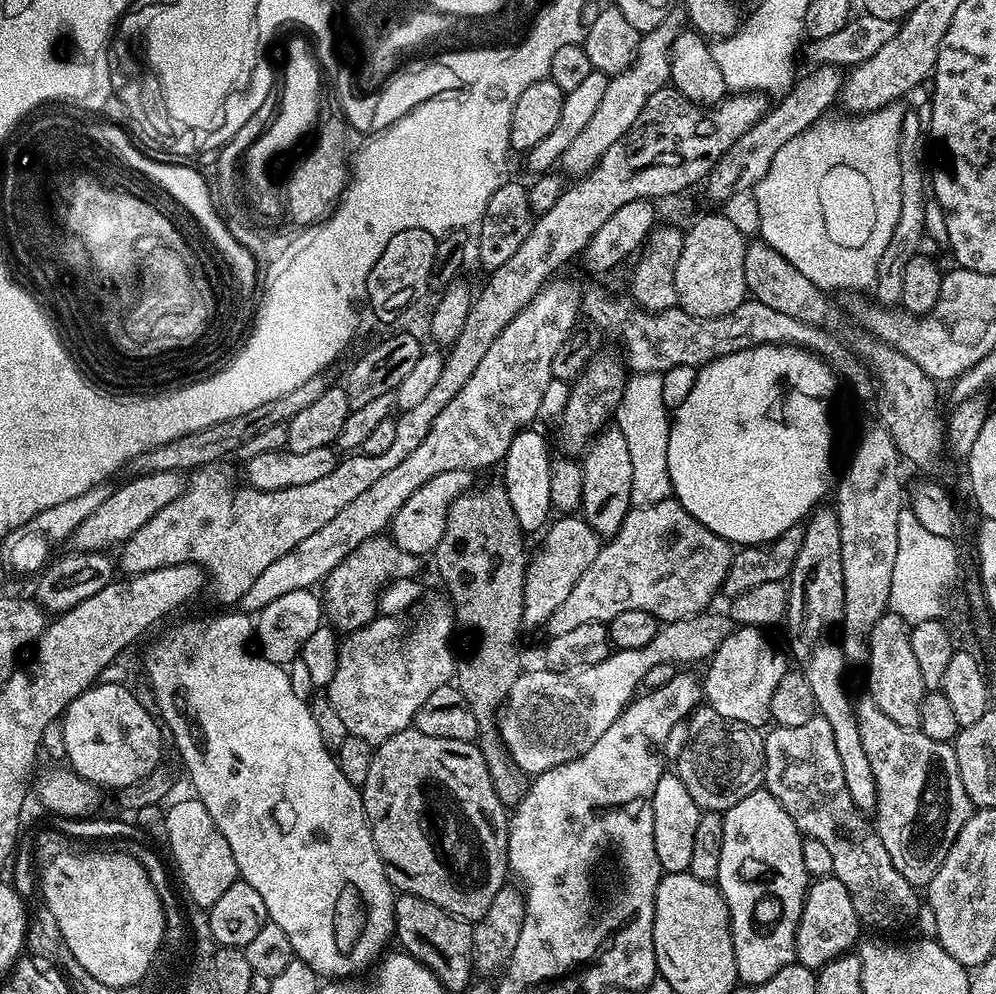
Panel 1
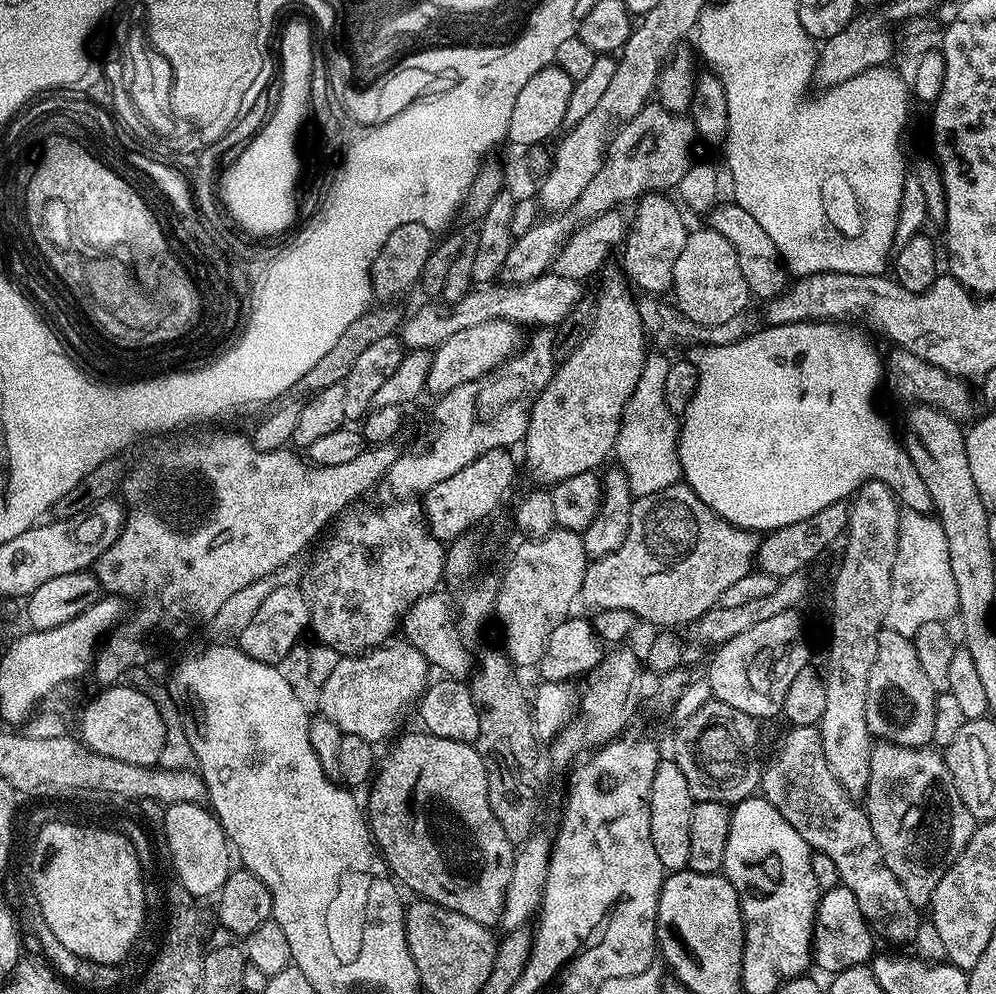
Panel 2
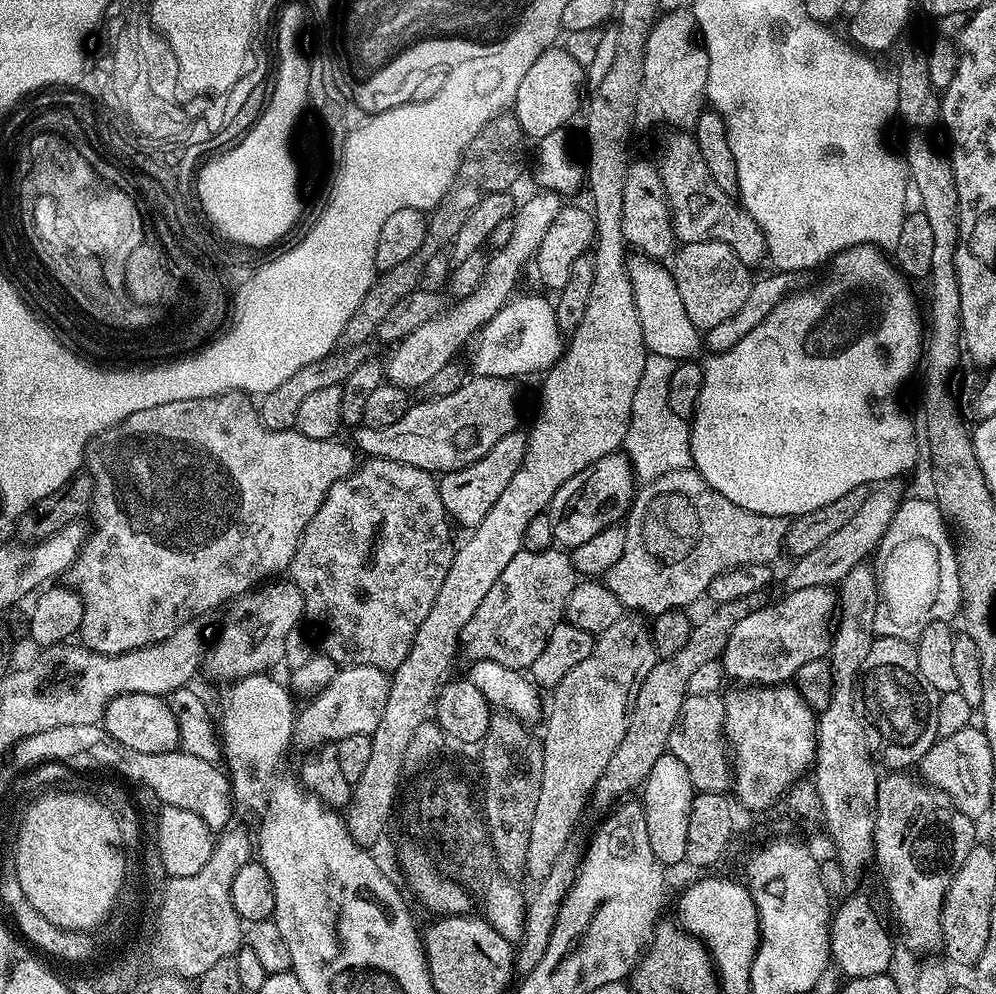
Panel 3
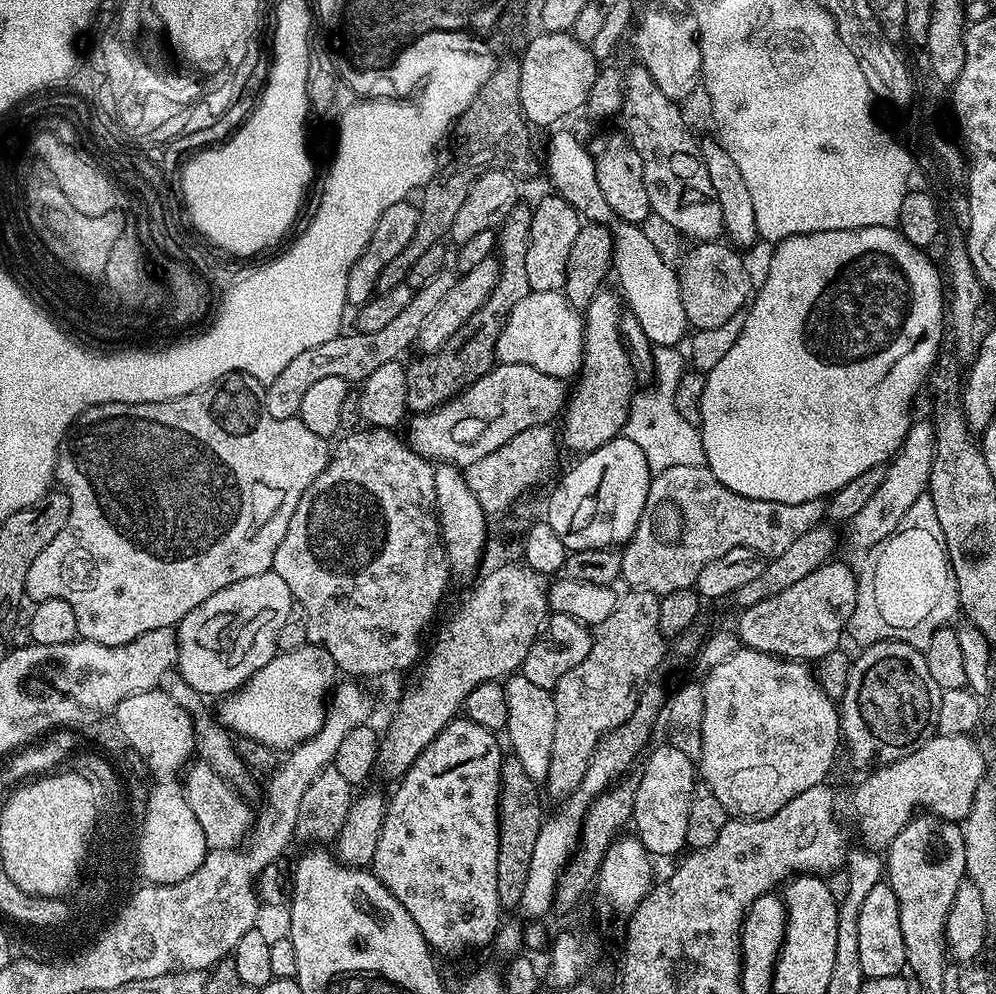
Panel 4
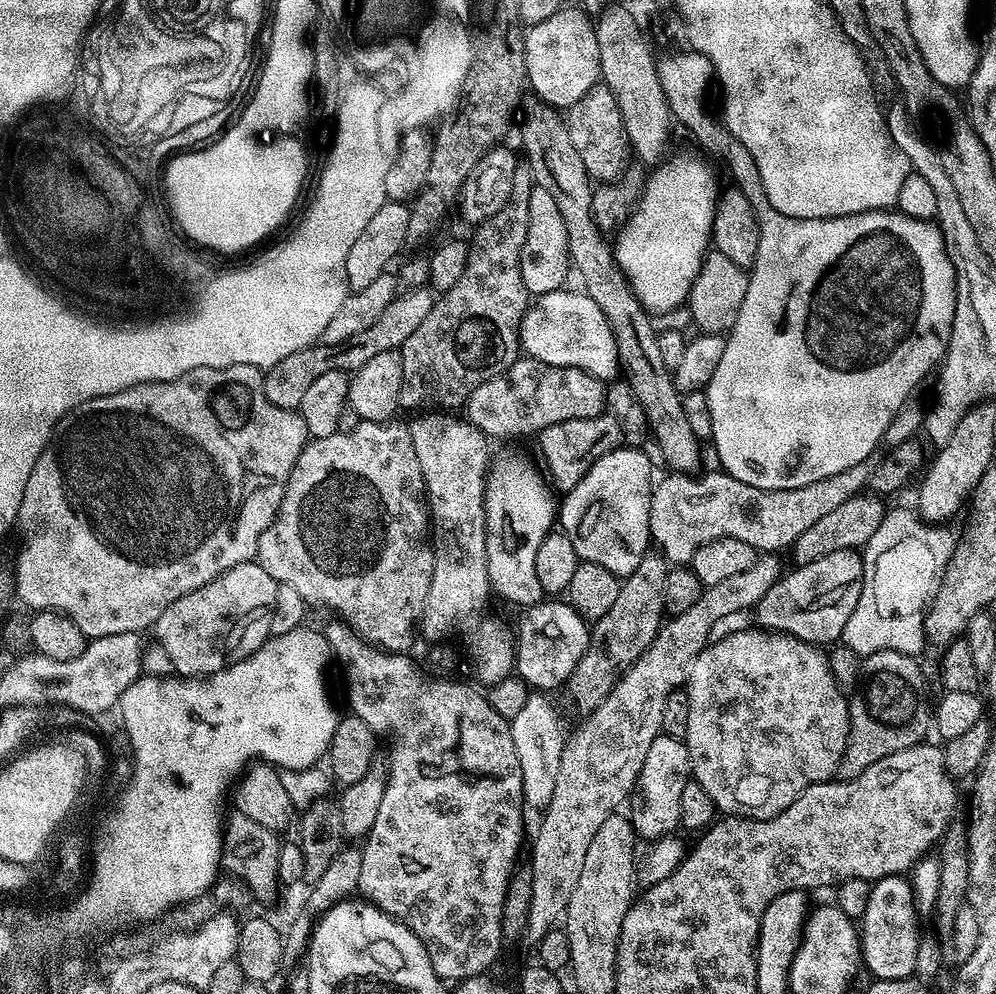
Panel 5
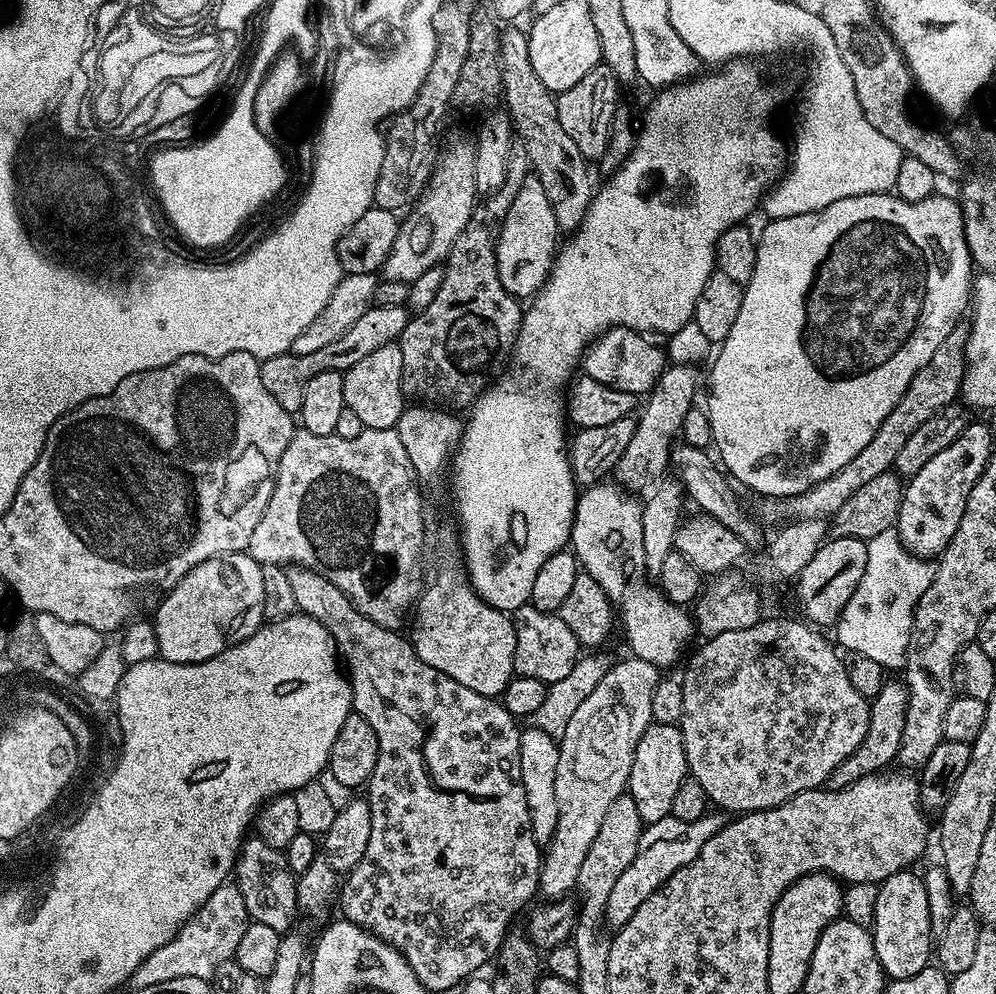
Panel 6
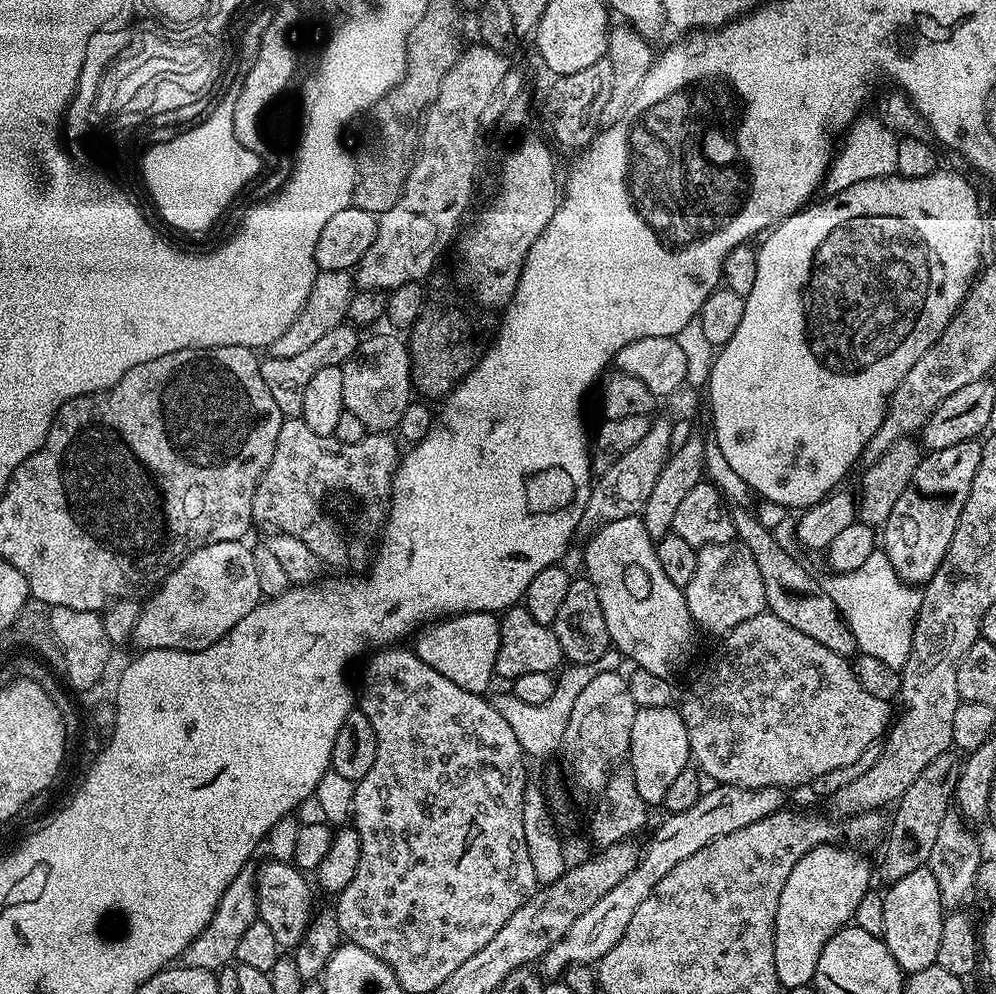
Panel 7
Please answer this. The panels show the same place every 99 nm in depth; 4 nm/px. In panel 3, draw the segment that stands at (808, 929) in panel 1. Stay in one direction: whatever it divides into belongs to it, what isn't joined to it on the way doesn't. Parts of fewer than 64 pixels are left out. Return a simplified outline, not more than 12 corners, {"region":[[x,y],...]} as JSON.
{"region":[[845,895],[831,959],[848,978],[885,974],[892,936],[871,902]]}

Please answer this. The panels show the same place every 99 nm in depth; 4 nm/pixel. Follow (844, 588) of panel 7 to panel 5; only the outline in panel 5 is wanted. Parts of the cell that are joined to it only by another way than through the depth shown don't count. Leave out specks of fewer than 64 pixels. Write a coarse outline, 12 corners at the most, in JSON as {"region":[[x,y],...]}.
{"region":[[889,511],[862,549],[840,635],[861,658],[919,657],[957,541]]}

